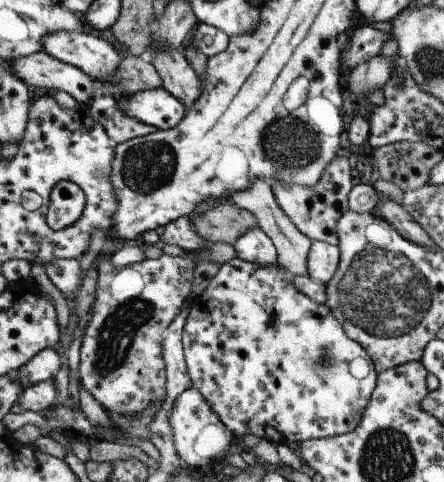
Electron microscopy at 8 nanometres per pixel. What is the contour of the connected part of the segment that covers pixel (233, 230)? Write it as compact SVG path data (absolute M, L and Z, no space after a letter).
M222 203L206 213L195 215L193 225L198 236L208 244L226 243L232 246L243 234L259 228L257 218L248 209L234 203Z

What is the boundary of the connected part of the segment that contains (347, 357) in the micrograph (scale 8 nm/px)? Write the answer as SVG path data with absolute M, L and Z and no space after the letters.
M238 257L224 263L207 290L191 298L182 337L189 378L226 428L238 436L260 434L277 445L354 431L377 383L375 364L365 348L346 336L325 304L310 300L291 280L279 266L264 267Z

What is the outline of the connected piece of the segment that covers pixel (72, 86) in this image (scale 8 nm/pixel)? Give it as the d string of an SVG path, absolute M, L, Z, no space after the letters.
M43 50L10 60L11 69L20 80L34 88L46 88L50 93L64 91L79 104L90 102L93 78L74 65L60 62Z

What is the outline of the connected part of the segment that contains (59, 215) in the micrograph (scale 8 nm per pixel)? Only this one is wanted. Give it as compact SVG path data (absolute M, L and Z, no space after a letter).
M61 180L51 191L50 205L46 215L52 230L60 230L74 224L85 207L84 191L75 182Z

